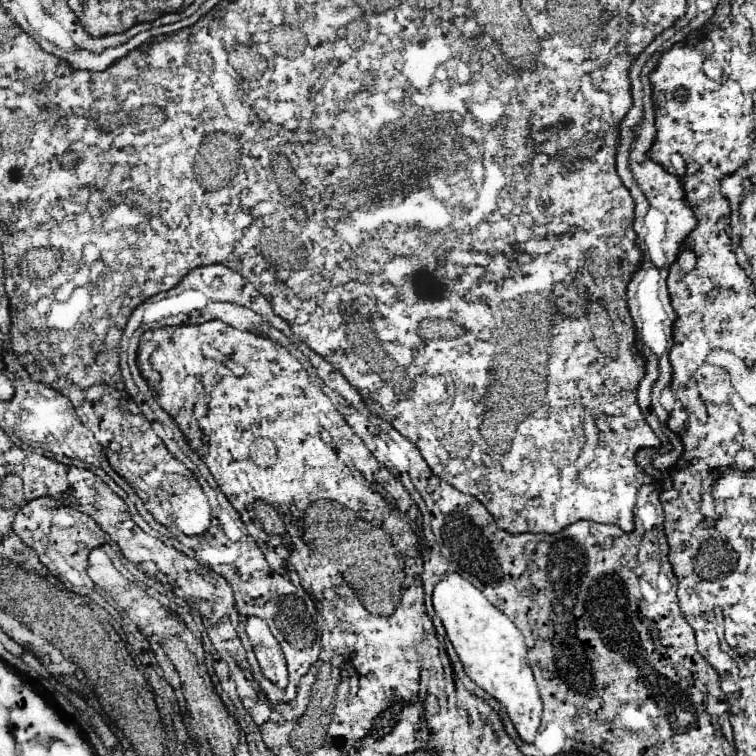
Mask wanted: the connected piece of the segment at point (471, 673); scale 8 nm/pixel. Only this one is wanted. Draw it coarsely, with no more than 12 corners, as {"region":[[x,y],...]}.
{"region":[[457,572],[435,586],[467,676],[535,742],[541,698],[517,626]]}

